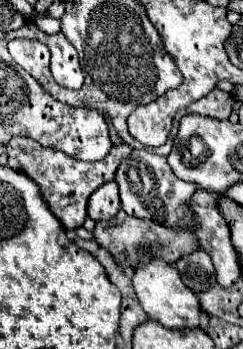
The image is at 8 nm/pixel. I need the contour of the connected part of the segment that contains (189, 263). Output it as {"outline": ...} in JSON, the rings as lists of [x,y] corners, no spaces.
{"outline":[[[192,252],[184,258],[180,258],[176,262],[176,268],[182,276],[182,282],[194,292],[202,292],[216,284],[212,260],[204,252]]]}

